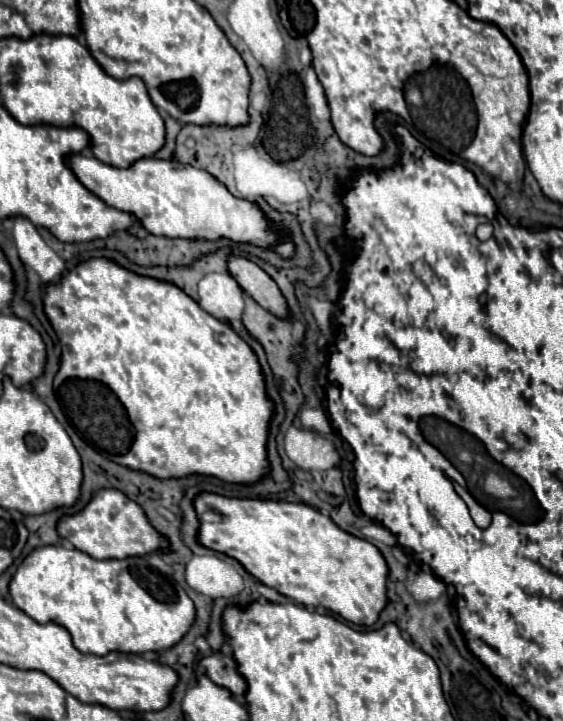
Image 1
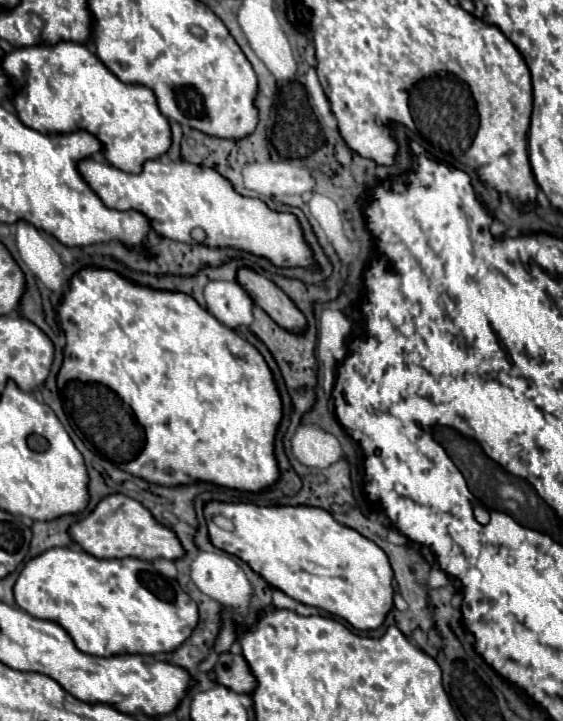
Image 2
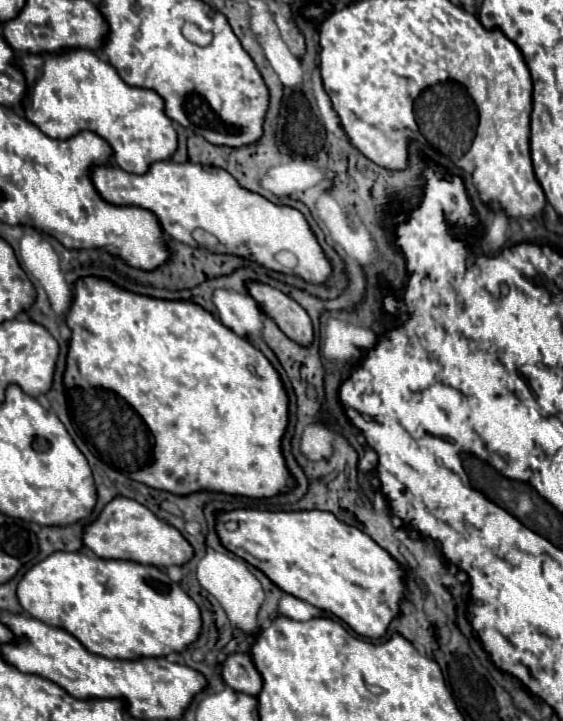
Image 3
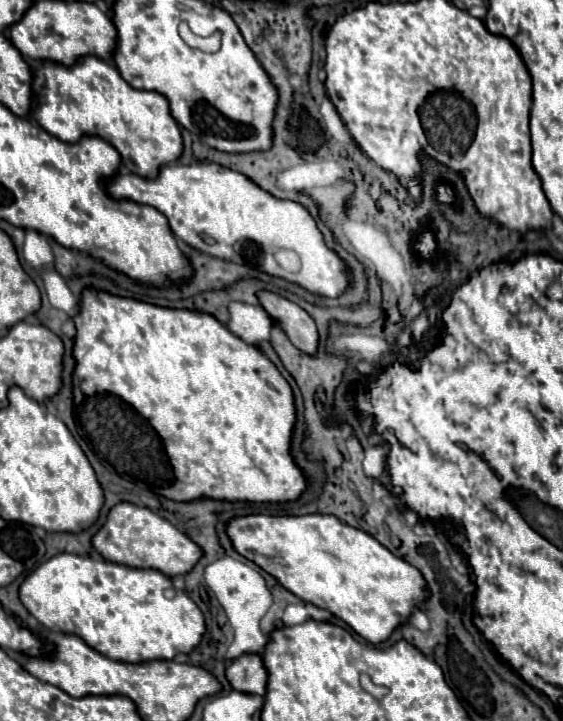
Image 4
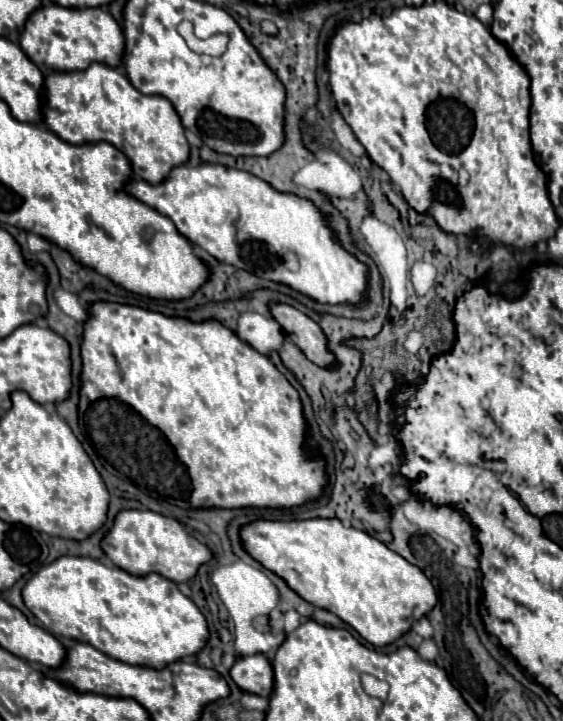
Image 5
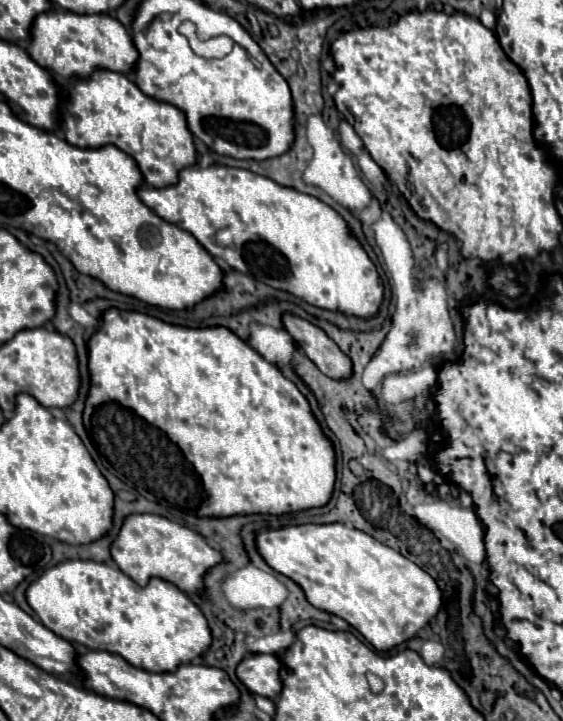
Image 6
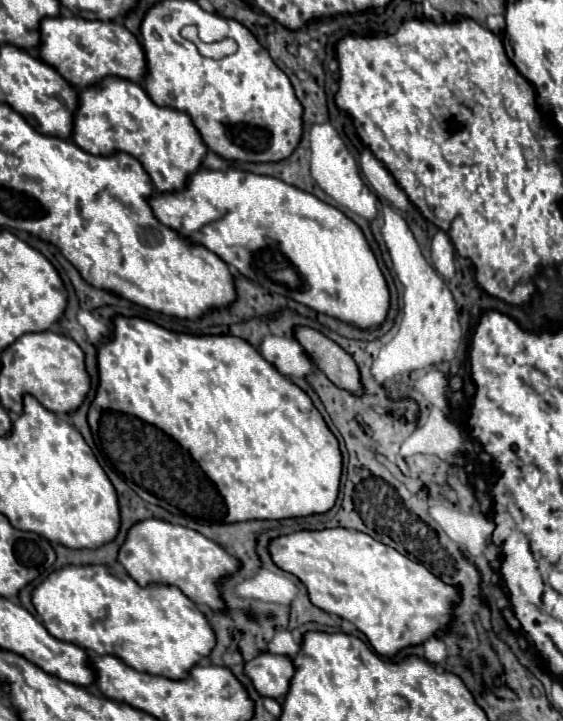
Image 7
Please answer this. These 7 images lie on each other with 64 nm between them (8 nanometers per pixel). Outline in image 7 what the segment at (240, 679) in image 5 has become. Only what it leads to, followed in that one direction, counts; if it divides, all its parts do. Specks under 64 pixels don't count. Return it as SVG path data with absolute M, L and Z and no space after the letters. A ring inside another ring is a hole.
M264 652L244 664L244 674L252 680L258 694L280 700L288 692L294 666L288 656L276 656Z

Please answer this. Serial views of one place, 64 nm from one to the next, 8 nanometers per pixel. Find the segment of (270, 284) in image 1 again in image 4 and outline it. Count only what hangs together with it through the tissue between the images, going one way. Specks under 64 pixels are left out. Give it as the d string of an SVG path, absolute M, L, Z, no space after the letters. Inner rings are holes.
M260 290L256 296L258 296L262 308L286 332L286 336L290 338L290 342L296 348L300 348L306 354L316 352L316 348L318 348L318 332L316 332L314 320L308 316L306 310L302 310L298 304L290 302L288 298L280 296L276 292Z

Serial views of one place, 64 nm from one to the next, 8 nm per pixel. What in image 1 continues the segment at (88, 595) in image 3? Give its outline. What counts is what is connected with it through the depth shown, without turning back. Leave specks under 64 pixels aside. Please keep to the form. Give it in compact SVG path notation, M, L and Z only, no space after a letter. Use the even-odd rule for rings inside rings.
M62 544L34 548L12 576L8 592L14 606L26 612L32 620L36 620L38 624L54 622L58 626L64 626L80 652L96 656L106 656L108 652L142 654L168 650L182 640L182 636L194 622L194 604L188 594L178 584L174 588L172 578L152 568L144 560L144 556L130 556L122 560L96 560L86 552Z

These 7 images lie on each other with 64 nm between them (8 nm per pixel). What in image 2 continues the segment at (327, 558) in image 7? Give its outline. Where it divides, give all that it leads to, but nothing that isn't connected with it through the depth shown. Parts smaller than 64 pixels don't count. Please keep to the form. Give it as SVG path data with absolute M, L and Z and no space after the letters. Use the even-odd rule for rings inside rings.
M206 502L204 516L224 516L234 524L234 530L224 530L208 520L208 538L212 546L240 558L270 586L282 590L290 598L322 608L334 616L344 618L358 630L376 630L392 604L392 568L384 550L372 540L364 538L352 528L338 524L332 514L312 506L258 506L250 502Z

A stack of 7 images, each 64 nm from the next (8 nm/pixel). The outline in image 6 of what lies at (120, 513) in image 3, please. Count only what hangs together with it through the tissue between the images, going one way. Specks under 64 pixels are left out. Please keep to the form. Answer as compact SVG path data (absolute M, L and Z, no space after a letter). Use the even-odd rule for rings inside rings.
M130 514L124 518L116 540L110 546L112 560L122 572L144 586L152 576L176 584L184 592L202 590L204 572L222 560L220 552L210 548L200 534L156 514Z

